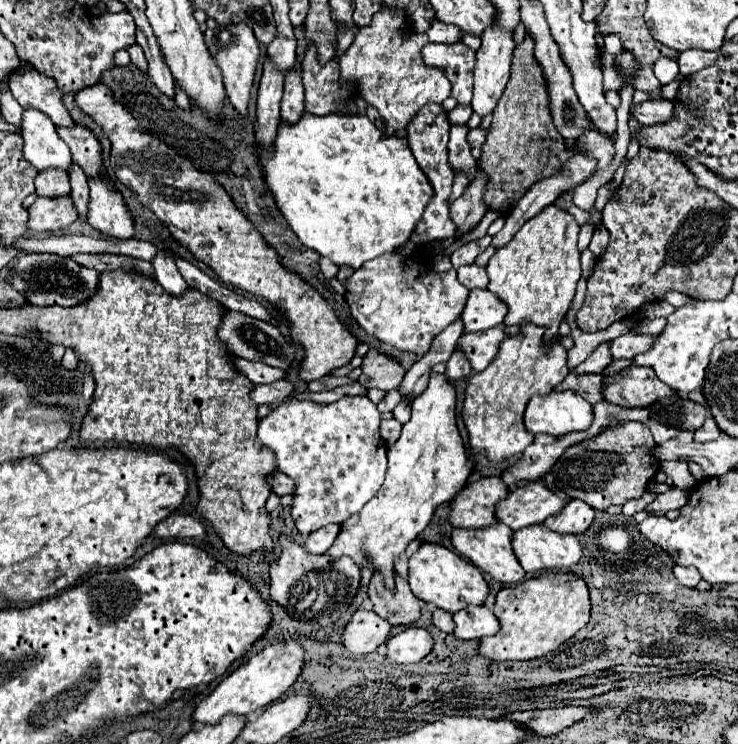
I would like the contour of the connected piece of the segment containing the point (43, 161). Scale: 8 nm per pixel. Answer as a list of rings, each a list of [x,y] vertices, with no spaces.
[[[35,109],[23,113],[21,135],[25,139],[23,155],[39,171],[43,169],[61,169],[69,171],[71,151],[67,143],[57,135],[53,121]]]

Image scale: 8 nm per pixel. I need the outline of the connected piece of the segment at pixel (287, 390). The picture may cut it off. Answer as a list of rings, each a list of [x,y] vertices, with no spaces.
[[[277,381],[269,385],[253,385],[251,399],[257,405],[271,405],[271,403],[283,401],[291,393],[293,393],[293,385],[289,385],[287,381]]]

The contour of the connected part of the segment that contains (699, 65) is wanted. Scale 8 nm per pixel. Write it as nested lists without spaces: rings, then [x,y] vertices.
[[[689,49],[689,51],[683,51],[679,53],[679,69],[681,69],[681,75],[683,77],[689,77],[705,67],[711,67],[713,63],[717,63],[721,55],[721,49],[717,51],[701,51],[701,49]]]

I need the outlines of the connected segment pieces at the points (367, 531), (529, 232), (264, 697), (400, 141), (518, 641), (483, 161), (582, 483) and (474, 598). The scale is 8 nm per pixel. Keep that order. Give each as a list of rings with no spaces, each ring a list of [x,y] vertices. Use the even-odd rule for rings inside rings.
[[[437,363],[431,369],[431,377],[429,377],[429,387],[425,389],[425,393],[421,393],[413,405],[411,405],[411,419],[403,425],[403,433],[397,439],[397,443],[393,443],[387,451],[387,459],[389,459],[389,467],[387,467],[387,475],[385,481],[379,489],[379,493],[365,503],[365,507],[357,513],[351,515],[349,521],[341,523],[341,531],[335,539],[335,543],[331,545],[331,549],[327,551],[329,559],[337,561],[339,557],[347,555],[351,557],[357,567],[361,569],[363,563],[369,563],[369,569],[373,575],[381,575],[385,587],[389,587],[393,591],[393,583],[395,583],[395,561],[405,553],[407,545],[417,539],[417,535],[429,525],[435,509],[445,503],[451,501],[465,485],[473,463],[469,461],[461,435],[457,431],[457,423],[455,423],[455,389],[451,387],[451,383],[447,383],[445,377],[445,363]]]
[[[547,205],[505,247],[497,249],[487,265],[487,289],[507,305],[505,327],[521,327],[523,323],[545,327],[545,341],[551,341],[559,333],[559,325],[573,301],[575,285],[581,279],[577,233],[579,225],[567,211]]]
[[[289,641],[265,647],[261,653],[253,655],[249,661],[239,665],[233,673],[229,673],[193,711],[191,719],[197,725],[213,725],[219,723],[225,715],[249,715],[269,703],[277,701],[299,677],[303,665],[303,649]]]
[[[303,113],[295,125],[279,125],[275,139],[275,155],[259,153],[263,165],[263,177],[267,187],[273,191],[277,207],[283,217],[297,233],[303,245],[315,249],[323,257],[329,257],[337,267],[359,269],[365,261],[371,261],[383,253],[397,251],[411,239],[417,223],[429,199],[433,197],[433,187],[427,175],[417,165],[407,139],[403,137],[383,137],[383,133],[367,119],[367,115],[325,115],[317,117]],[[311,157],[319,159],[317,167],[307,165]]]
[[[543,573],[539,577],[525,579],[517,585],[503,587],[497,593],[497,601],[495,601],[495,617],[499,619],[501,629],[497,635],[479,641],[479,653],[493,661],[529,661],[535,657],[543,657],[553,649],[557,649],[567,639],[571,639],[579,629],[583,629],[589,621],[589,611],[591,605],[589,605],[587,585],[581,577],[571,573]]]
[[[525,37],[525,41],[513,51],[511,81],[497,109],[493,111],[493,123],[487,131],[487,141],[483,143],[481,151],[483,153],[477,163],[487,175],[483,203],[487,209],[495,211],[501,211],[499,203],[511,203],[513,207],[533,183],[557,175],[565,161],[569,161],[573,155],[565,139],[561,139],[559,131],[553,127],[543,70],[533,57],[531,37]]]
[[[613,423],[597,437],[569,447],[559,457],[551,469],[555,487],[569,499],[581,499],[597,511],[605,511],[611,505],[625,505],[631,499],[639,499],[659,473],[653,447],[653,435],[643,423]]]
[[[421,543],[421,547],[409,557],[407,561],[409,565],[409,585],[411,591],[423,599],[423,601],[431,601],[437,607],[441,607],[443,611],[449,613],[457,613],[463,607],[475,603],[483,603],[489,587],[483,579],[483,573],[467,559],[459,557],[457,553],[453,553],[451,549],[437,545],[437,543]]]

